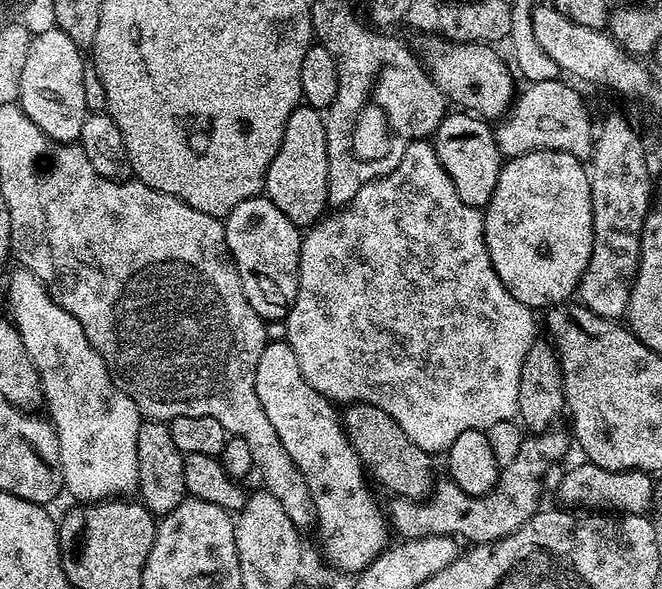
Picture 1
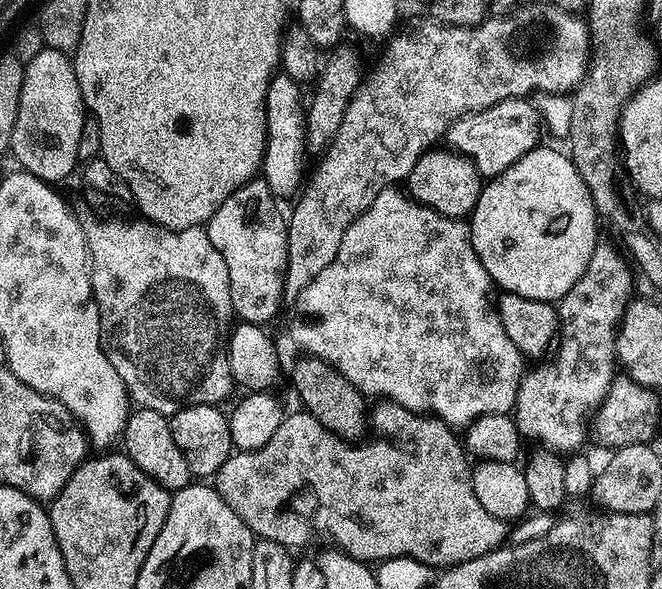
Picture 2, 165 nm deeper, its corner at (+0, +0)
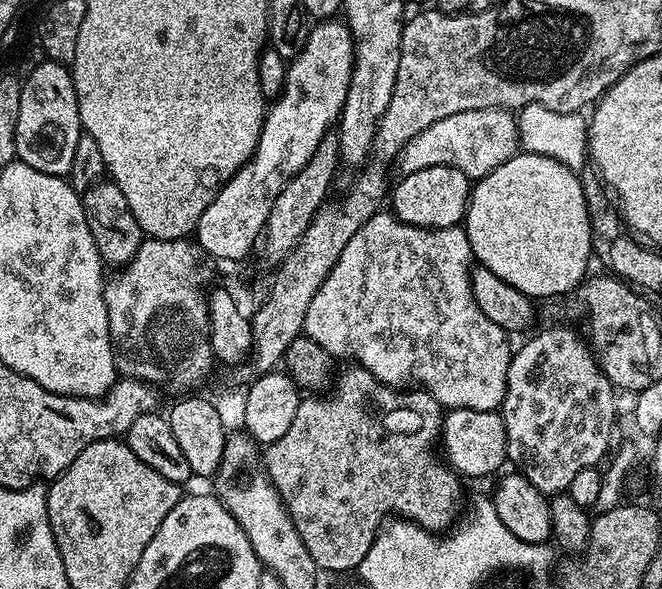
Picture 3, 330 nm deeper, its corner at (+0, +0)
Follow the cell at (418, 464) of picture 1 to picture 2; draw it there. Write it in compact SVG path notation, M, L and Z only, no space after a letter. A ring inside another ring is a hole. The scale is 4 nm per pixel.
M299 357L291 367L292 384L298 392L303 409L328 432L341 440L349 442L361 441L368 430L367 399L340 371L336 371L322 359L316 357Z

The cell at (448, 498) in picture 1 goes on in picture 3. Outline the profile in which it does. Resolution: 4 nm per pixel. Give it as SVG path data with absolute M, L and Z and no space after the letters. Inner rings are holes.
M346 368L343 371L344 384L340 384L336 404L305 404L301 399L290 430L262 452L264 471L284 501L306 550L310 550L310 558L314 558L317 569L324 571L325 568L328 572L359 569L392 511L401 512L405 521L427 530L451 529L452 519L460 508L462 483L461 477L443 459L435 460L433 447L424 448L424 440L428 440L424 433L380 436L380 424L364 420L364 396L372 392L372 380L364 376L364 371L349 372Z

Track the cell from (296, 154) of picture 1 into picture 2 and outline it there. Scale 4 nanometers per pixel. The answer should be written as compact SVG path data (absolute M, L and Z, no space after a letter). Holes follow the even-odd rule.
M277 74L273 76L270 86L266 90L266 146L264 147L264 163L262 165L262 178L268 183L268 188L272 191L272 195L277 198L283 198L283 196L295 197L297 193L301 191L302 185L306 180L306 168L304 172L304 155L310 152L308 146L308 113L306 111L306 96L303 96L301 85L295 84L292 79L283 74Z

